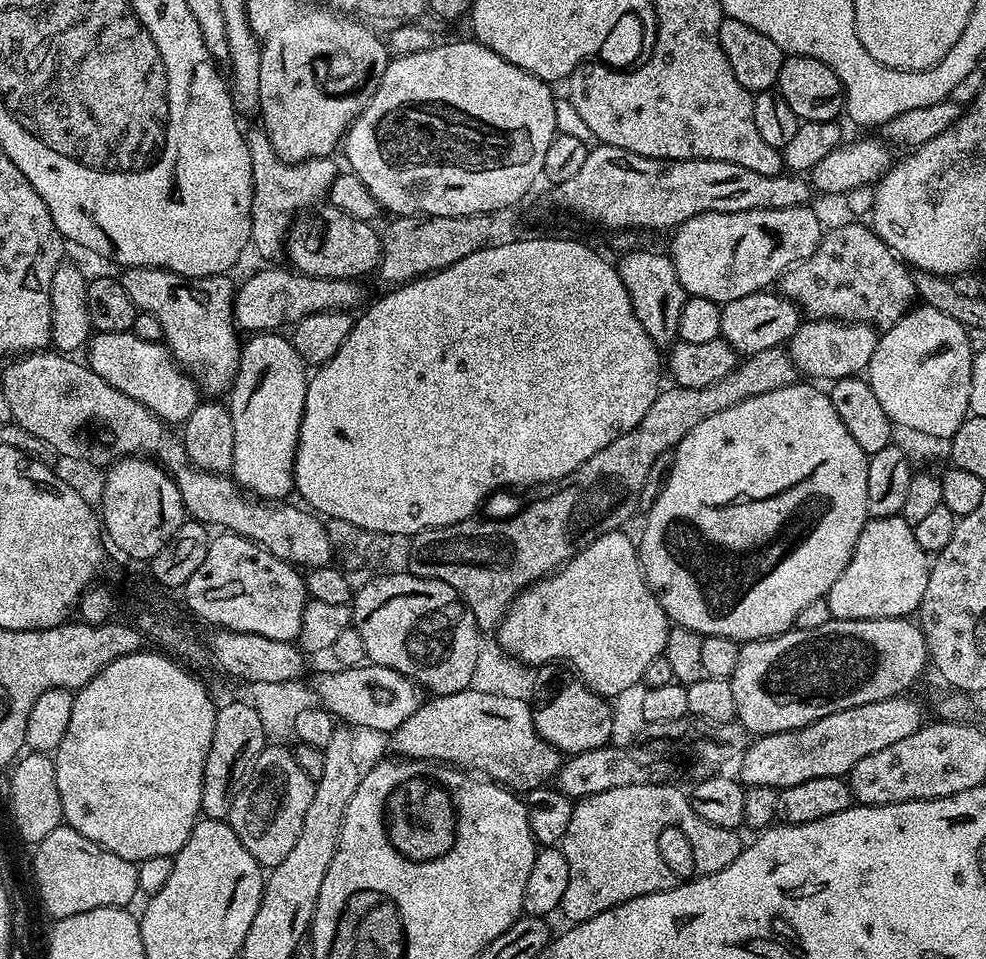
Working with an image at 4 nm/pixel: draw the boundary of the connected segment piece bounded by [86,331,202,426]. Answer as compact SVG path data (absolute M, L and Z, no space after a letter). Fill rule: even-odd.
M96 332L86 345L86 363L106 378L114 390L130 394L134 402L142 402L158 419L169 426L183 425L202 402L202 393L193 377L181 368L163 343L142 342L133 332Z

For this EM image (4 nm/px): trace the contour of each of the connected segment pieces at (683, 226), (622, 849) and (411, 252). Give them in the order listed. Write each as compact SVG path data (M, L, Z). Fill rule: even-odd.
M811 207L755 208L745 212L707 212L682 222L671 233L670 257L676 268L678 282L688 296L710 298L721 306L734 302L734 298L746 298L746 294L763 292L779 281L792 265L810 258L820 244L822 227Z
M653 782L618 786L618 790L602 790L602 794L585 796L572 805L570 826L558 847L570 866L570 882L566 894L562 894L559 911L568 922L581 924L627 900L646 894L665 892L677 888L687 880L709 876L718 870L726 870L742 847L739 831L706 822L698 818L689 793L675 788L672 782Z
M491 215L483 216L397 216L382 228L378 276L399 286L466 258L493 239Z

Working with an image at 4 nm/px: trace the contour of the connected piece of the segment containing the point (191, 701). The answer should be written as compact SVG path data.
M141 650L134 654L126 654L126 658L118 658L118 662L110 662L110 666L106 666L85 688L79 689L73 695L70 726L66 726L66 734L54 753L58 794L62 798L62 810L64 811L63 823L69 828L78 830L78 834L90 838L90 842L110 850L110 854L118 854L118 858L126 858L133 862L146 858L175 857L176 852L182 850L182 846L186 846L186 838L190 838L192 827L196 825L197 820L201 819L204 767L206 766L206 754L210 754L210 742L214 738L217 709L217 705L212 704L211 694L204 689L203 682L198 677L191 676L187 672L189 669L183 663L177 662L171 655L165 654L163 651L148 651Z

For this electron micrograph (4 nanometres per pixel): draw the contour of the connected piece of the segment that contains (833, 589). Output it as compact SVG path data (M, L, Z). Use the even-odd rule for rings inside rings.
M903 515L869 519L858 546L838 582L830 586L826 597L833 620L873 620L874 618L911 617L926 594L930 567L929 553L918 546L912 525Z

